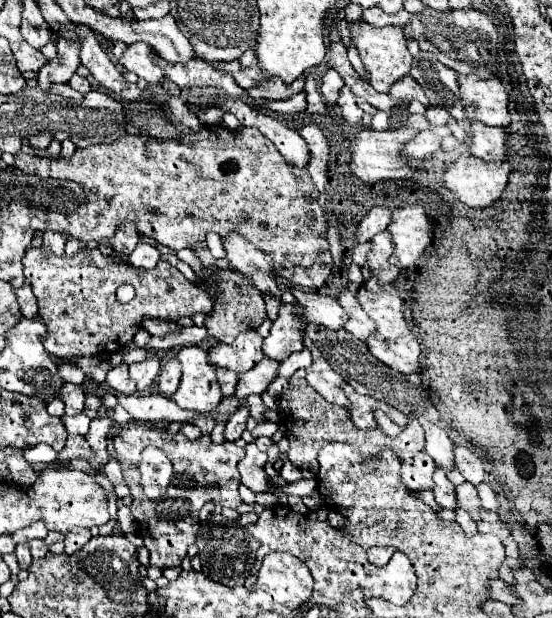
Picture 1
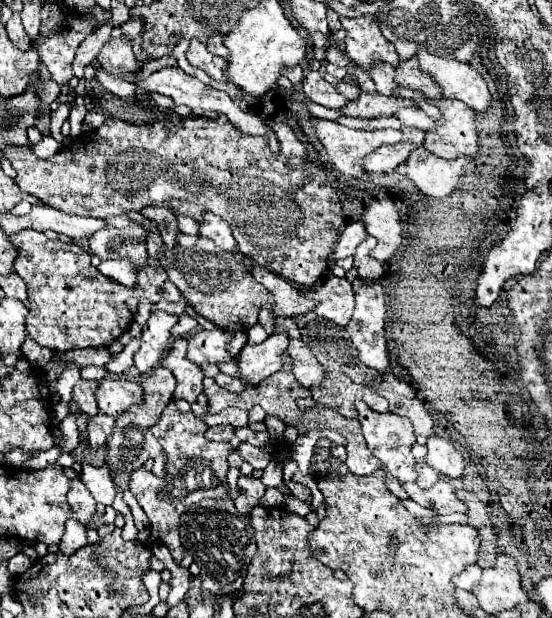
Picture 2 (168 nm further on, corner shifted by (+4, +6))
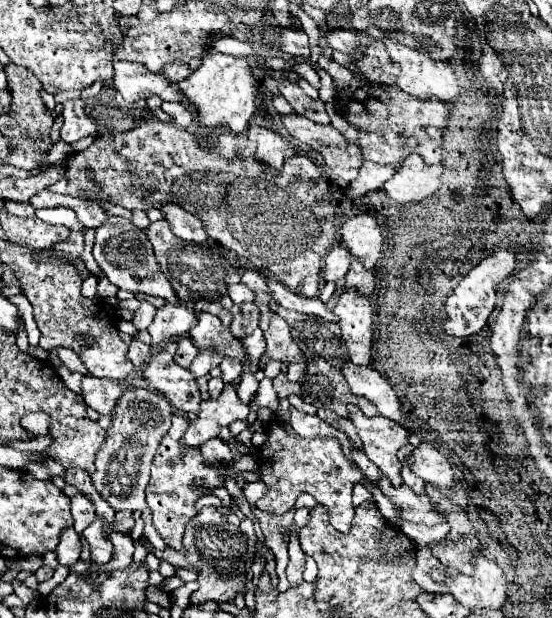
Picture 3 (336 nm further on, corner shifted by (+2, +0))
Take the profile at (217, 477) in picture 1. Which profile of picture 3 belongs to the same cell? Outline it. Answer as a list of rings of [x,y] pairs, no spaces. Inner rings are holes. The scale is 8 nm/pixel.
[[[183,415],[173,417],[171,429],[163,437],[163,441],[157,449],[157,455],[155,455],[155,461],[151,467],[151,481],[147,485],[147,505],[149,505],[151,515],[153,515],[153,527],[163,537],[163,541],[173,549],[183,547],[181,537],[185,533],[185,525],[191,517],[197,515],[195,501],[203,495],[209,495],[213,487],[223,485],[223,477],[219,475],[217,469],[205,465],[199,449],[189,449],[185,457],[179,457],[177,437],[183,437],[183,433],[187,431],[187,425],[189,423]]]

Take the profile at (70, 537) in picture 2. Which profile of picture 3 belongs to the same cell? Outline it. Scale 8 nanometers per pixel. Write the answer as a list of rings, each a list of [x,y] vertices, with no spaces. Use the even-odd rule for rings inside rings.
[[[73,527],[61,531],[61,541],[59,541],[55,553],[57,553],[59,565],[73,567],[73,565],[79,561],[79,553],[81,553],[81,539],[77,537],[77,533],[75,533]]]

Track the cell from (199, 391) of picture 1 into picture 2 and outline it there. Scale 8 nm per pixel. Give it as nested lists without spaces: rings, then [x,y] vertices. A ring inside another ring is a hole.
[[[187,339],[173,341],[171,351],[161,361],[165,367],[169,367],[177,379],[177,387],[173,393],[173,399],[185,399],[187,403],[195,403],[197,397],[203,393],[203,371],[199,365],[191,363],[187,359]]]

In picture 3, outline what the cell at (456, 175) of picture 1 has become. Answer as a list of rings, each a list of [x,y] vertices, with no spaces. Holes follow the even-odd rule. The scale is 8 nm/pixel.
[[[409,155],[399,171],[383,185],[383,191],[399,203],[421,201],[439,189],[441,173],[441,165],[425,165],[419,155]]]

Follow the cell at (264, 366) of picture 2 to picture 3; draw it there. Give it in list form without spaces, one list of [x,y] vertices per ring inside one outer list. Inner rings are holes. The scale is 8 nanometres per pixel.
[[[225,385],[219,399],[201,401],[201,411],[195,421],[189,423],[181,439],[181,457],[189,447],[201,447],[209,439],[219,435],[221,427],[231,425],[237,419],[245,419],[249,415],[249,405],[237,399],[237,391],[233,385]]]

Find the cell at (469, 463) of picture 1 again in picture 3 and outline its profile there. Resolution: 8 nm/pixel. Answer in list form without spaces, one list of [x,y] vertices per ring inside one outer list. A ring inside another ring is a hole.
[[[421,443],[417,449],[411,451],[407,459],[409,469],[421,477],[423,481],[435,487],[451,487],[453,485],[453,467],[451,463],[429,443]]]

